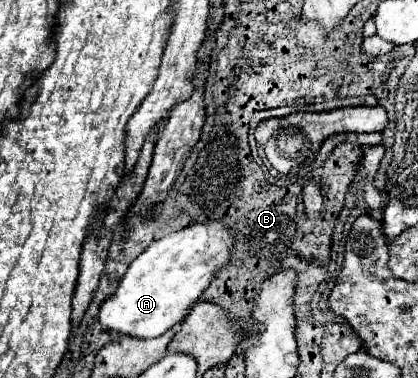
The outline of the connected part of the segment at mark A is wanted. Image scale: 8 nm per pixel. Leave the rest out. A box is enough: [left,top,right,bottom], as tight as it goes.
[100,221,234,337]

